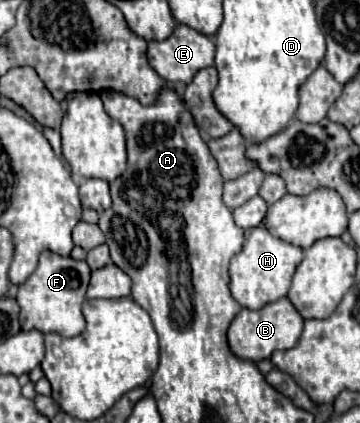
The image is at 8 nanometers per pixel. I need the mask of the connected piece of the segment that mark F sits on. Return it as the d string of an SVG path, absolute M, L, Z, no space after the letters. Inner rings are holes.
M43 251L39 257L39 267L33 275L19 285L17 303L21 307L19 323L23 331L37 329L41 333L59 333L63 337L75 337L85 329L85 317L81 305L85 301L85 291L89 285L89 265L85 261L75 261L71 257L61 257L51 251Z

